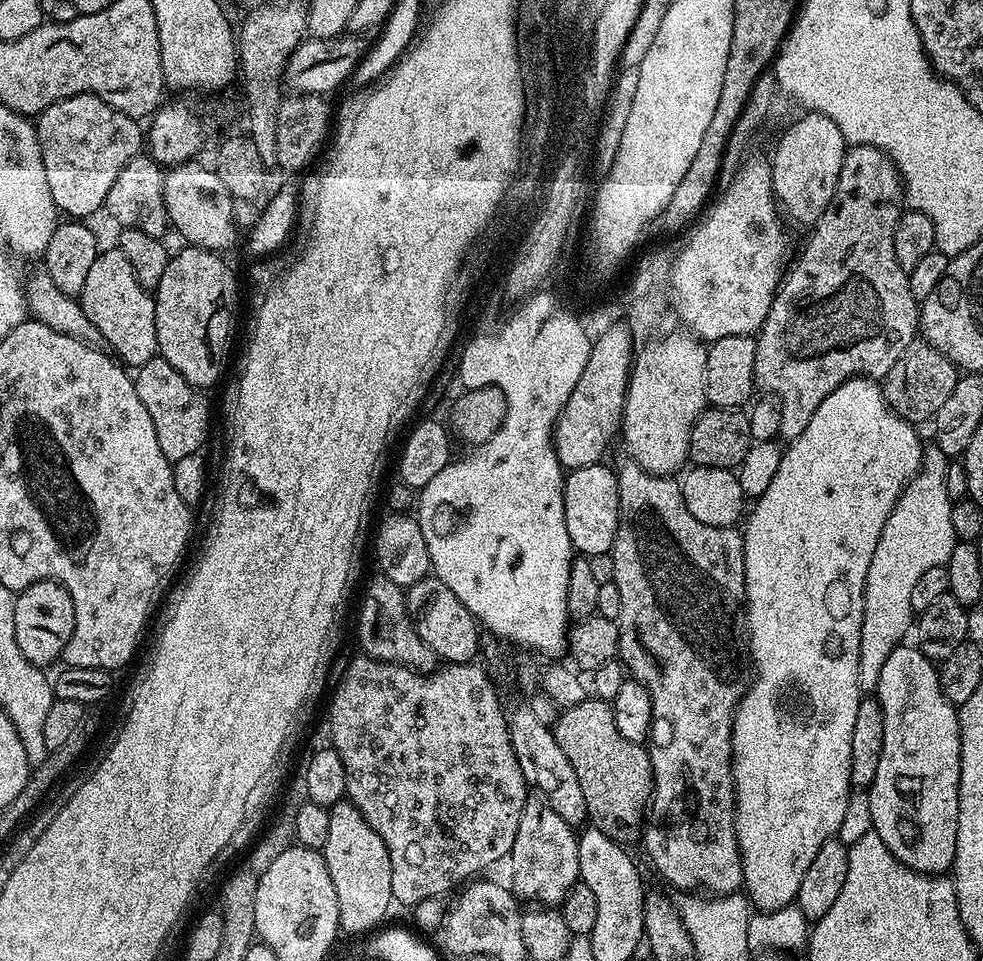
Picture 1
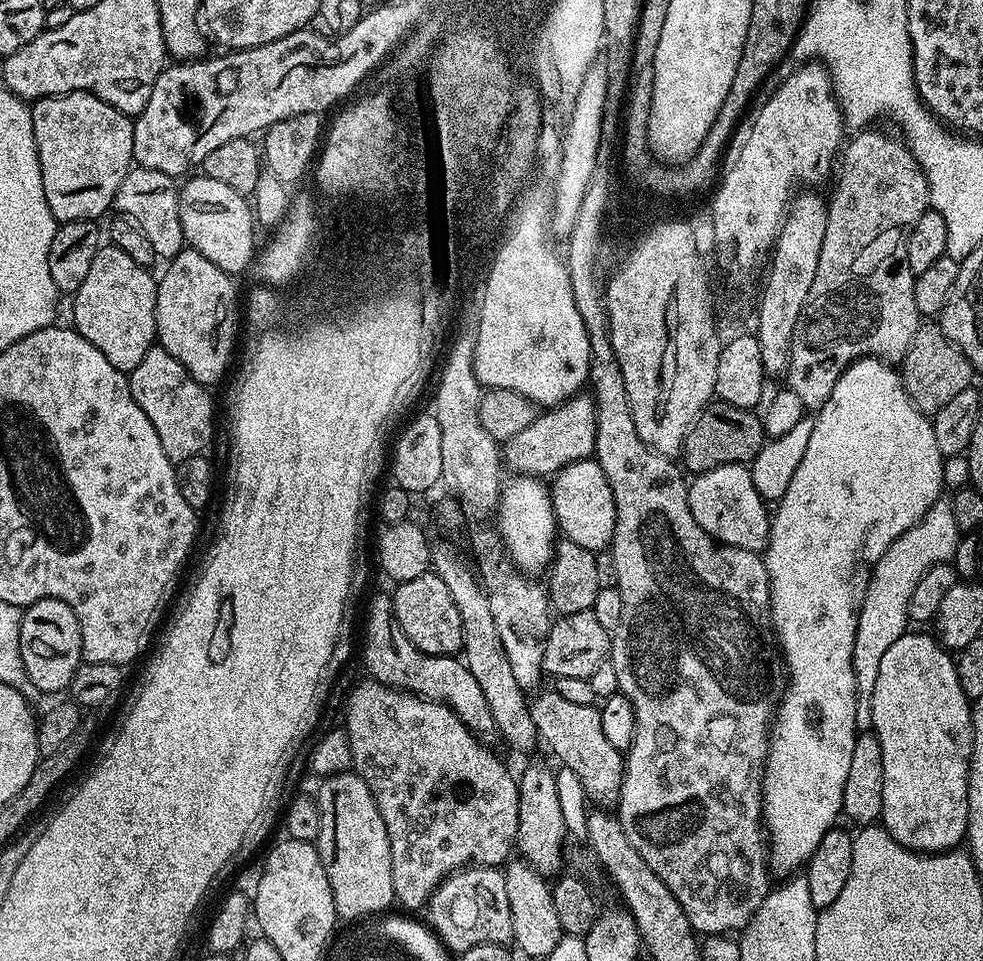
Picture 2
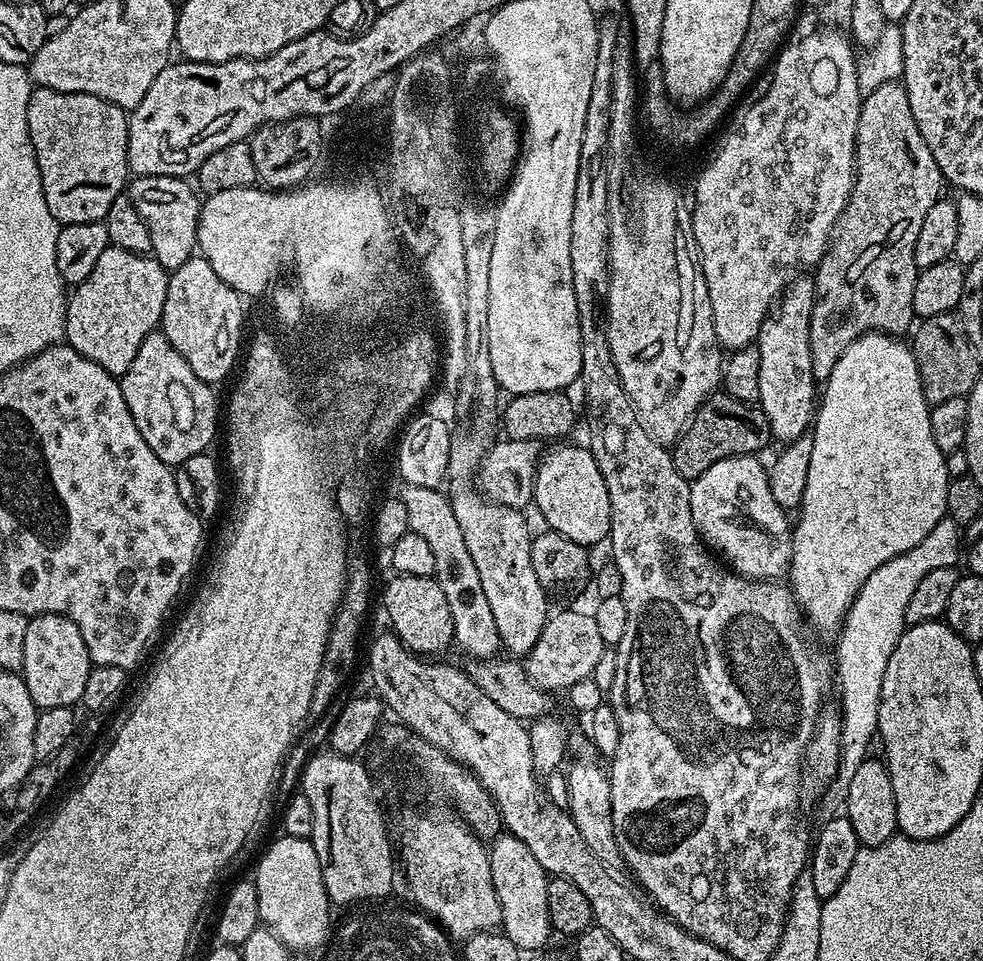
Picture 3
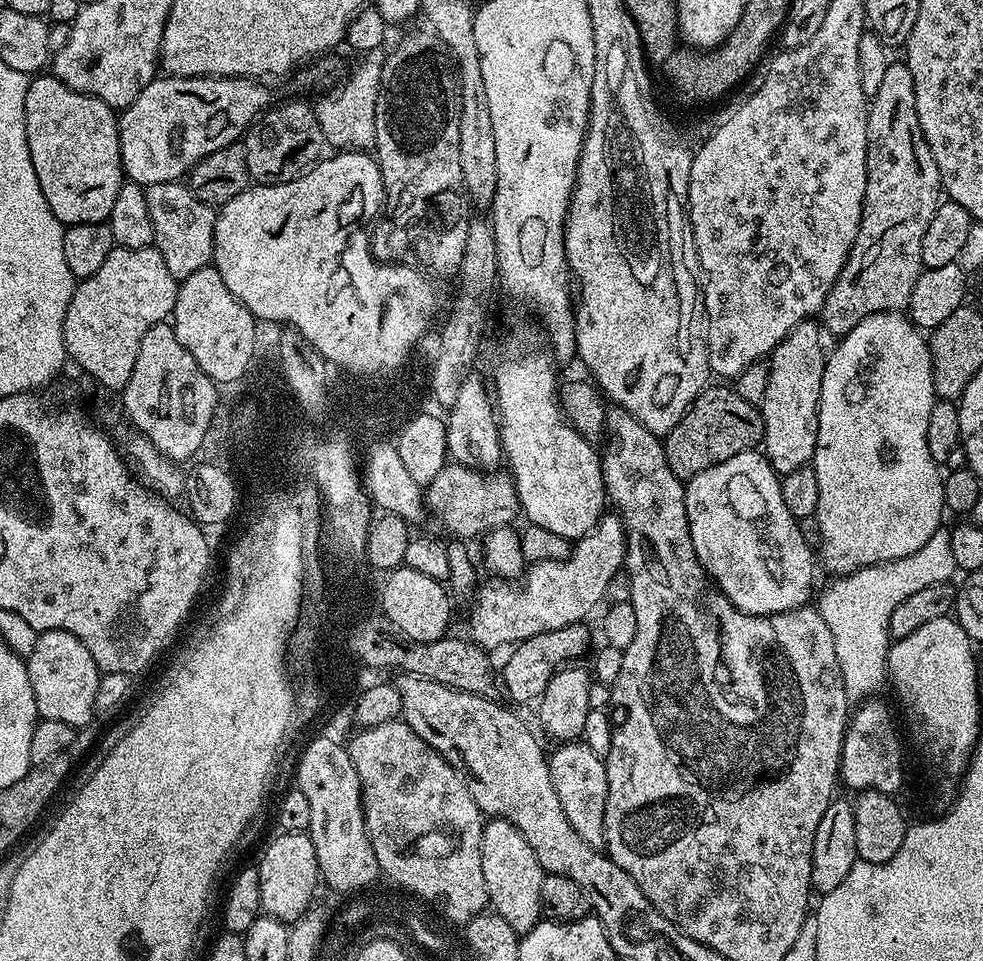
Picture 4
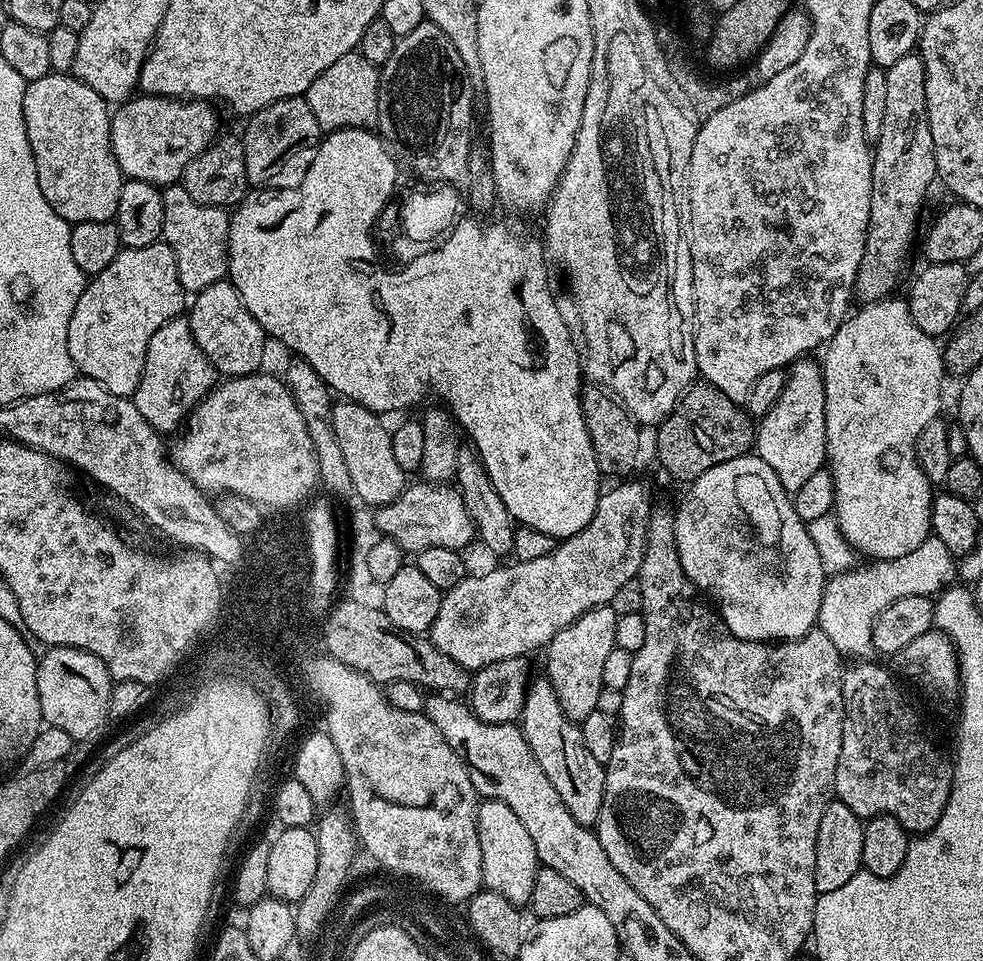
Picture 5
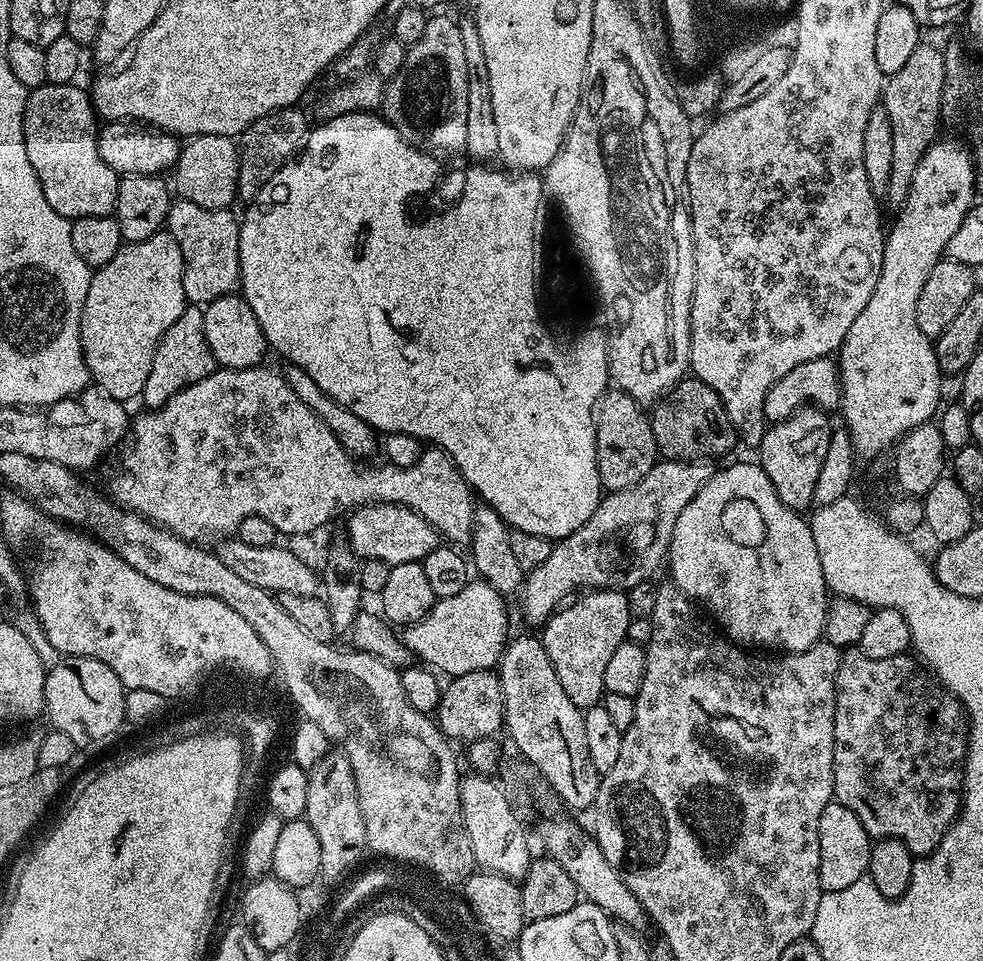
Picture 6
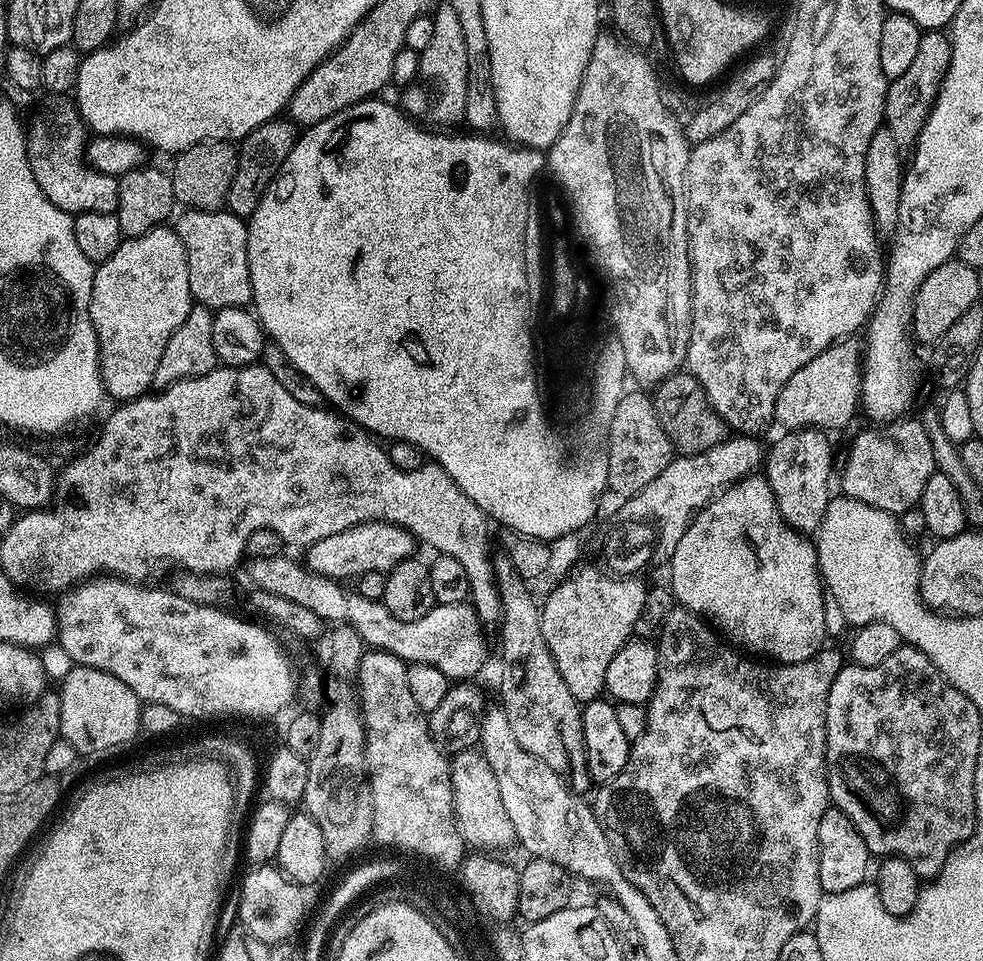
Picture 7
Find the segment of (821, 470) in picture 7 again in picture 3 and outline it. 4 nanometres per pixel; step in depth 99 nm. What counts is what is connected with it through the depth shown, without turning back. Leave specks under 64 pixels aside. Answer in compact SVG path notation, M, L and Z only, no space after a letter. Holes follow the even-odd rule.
M801 274L788 283L784 295L773 307L769 317L764 321L762 330L756 336L754 347L758 350L758 358L762 363L758 369L758 406L766 414L770 422L773 441L787 445L809 431L818 407L818 382L814 378L814 366L810 354L810 314L816 301L816 281L811 275Z

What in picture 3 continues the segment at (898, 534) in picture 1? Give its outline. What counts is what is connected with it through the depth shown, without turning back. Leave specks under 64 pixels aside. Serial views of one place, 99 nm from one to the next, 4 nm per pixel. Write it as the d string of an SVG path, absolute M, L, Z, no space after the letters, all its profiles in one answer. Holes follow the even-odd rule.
M942 519L914 550L906 550L906 554L898 554L890 562L882 562L866 582L862 582L862 590L854 598L850 606L848 615L844 617L843 624L838 629L836 640L836 672L834 668L834 680L840 683L840 757L836 767L836 776L833 780L827 781L828 790L820 802L820 824L830 822L835 816L841 815L846 806L846 794L850 794L850 781L854 778L858 766L862 766L864 760L869 759L868 743L877 739L878 733L878 702L882 694L882 674L886 674L886 662L890 662L890 654L894 654L894 646L898 646L898 638L905 630L904 619L906 618L906 605L909 604L910 598L914 594L918 582L930 574L930 570L942 570L942 566L957 567L958 559L962 556L962 528L961 525L955 524L953 520Z

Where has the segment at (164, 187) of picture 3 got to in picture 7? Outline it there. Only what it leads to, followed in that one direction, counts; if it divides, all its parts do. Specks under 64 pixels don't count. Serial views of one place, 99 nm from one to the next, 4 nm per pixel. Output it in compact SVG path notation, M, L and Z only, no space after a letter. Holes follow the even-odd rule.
M190 208L181 213L180 217L175 217L177 220L174 220L174 227L186 250L193 301L205 304L213 310L251 305L252 283L248 261L247 223L227 210L207 212Z

